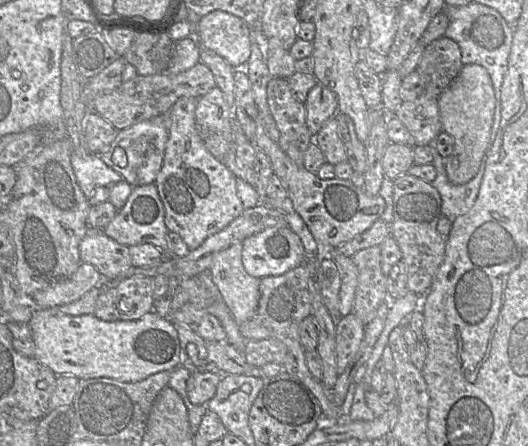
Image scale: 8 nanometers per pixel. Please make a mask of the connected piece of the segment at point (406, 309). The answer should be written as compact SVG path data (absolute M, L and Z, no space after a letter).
M409 291L405 296L394 301L389 301L389 311L385 320L384 328L376 341L371 355L367 361L366 372L362 383L370 385L370 379L376 363L381 360L384 348L388 345L389 335L399 325L407 325L408 316L420 308L422 296Z

